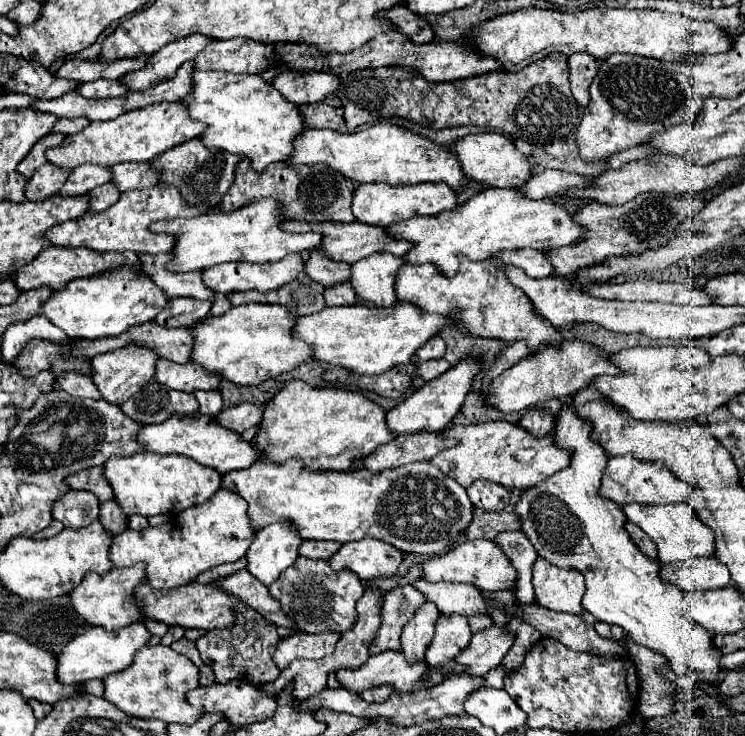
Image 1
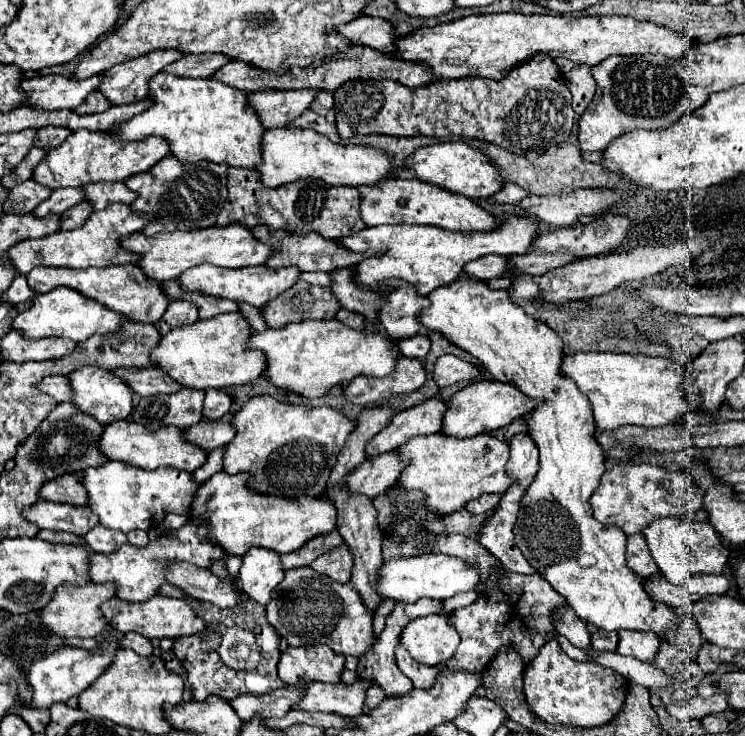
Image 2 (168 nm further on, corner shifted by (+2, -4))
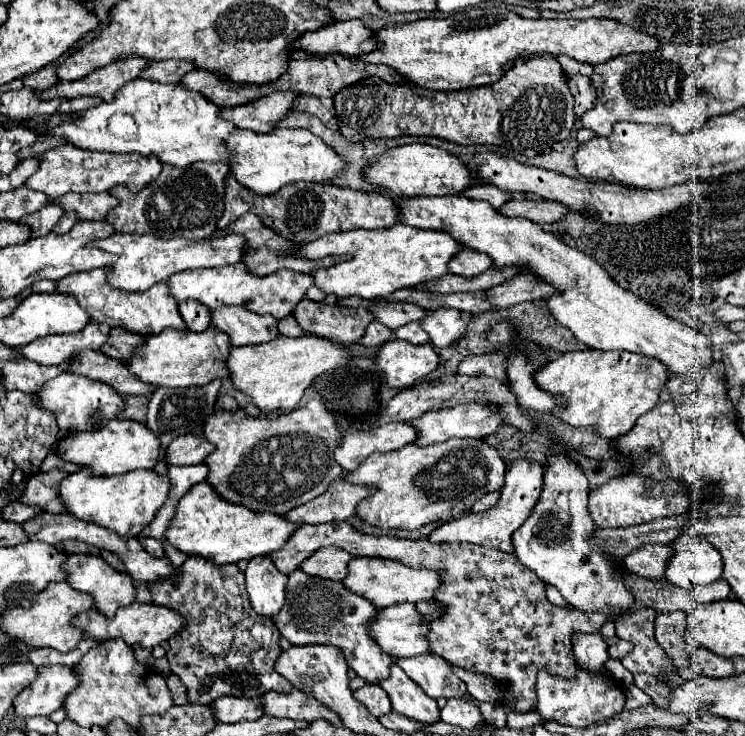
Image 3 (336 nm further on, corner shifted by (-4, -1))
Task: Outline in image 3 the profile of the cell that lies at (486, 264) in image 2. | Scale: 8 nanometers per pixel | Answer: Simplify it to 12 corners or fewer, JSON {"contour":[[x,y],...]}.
{"contour":[[460,249],[448,273],[474,277],[492,267],[488,255]]}

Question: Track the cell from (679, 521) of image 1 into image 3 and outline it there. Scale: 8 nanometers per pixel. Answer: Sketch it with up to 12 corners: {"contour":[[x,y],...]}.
{"contour":[[680,535],[666,579],[678,587],[722,577],[722,555],[706,539]]}

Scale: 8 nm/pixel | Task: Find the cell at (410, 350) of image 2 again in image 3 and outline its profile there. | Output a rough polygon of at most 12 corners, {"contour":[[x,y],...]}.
{"contour":[[418,321],[396,329],[398,339],[414,345],[428,343],[428,333]]}

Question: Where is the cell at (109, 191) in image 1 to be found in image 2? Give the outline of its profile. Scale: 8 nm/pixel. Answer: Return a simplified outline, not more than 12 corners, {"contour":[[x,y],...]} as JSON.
{"contour":[[84,200],[62,214],[60,230],[82,226],[92,212]]}

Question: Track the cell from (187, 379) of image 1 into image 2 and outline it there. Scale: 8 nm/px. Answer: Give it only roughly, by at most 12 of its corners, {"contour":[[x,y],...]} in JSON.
{"contour":[[116,368],[140,396],[176,394],[182,386],[158,368]]}

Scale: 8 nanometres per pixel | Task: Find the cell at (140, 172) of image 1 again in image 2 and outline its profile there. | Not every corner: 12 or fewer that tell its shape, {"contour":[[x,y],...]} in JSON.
{"contour":[[124,182],[84,186],[94,210],[114,202],[130,204],[136,194]]}

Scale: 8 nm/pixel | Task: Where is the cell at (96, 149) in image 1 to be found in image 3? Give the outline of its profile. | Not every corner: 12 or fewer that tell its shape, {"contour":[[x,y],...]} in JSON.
{"contour":[[60,145],[26,181],[48,199],[142,191],[162,165],[154,157]]}

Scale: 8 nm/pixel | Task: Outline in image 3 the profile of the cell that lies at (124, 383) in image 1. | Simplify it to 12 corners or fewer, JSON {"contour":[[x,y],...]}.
{"contour":[[68,371],[34,395],[70,433],[98,431],[124,409],[96,379]]}

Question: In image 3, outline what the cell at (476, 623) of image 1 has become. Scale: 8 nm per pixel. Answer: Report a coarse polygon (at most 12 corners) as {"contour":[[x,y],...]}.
{"contour":[[304,525],[268,557],[322,547],[436,569],[430,651],[536,709],[536,673],[574,679],[570,637],[602,613],[556,607],[514,553]]}

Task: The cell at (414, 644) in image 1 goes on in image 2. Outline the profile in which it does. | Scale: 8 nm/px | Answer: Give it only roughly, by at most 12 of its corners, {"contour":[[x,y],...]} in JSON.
{"contour":[[402,646],[396,648],[398,668],[416,688],[430,688],[436,670],[414,662]]}

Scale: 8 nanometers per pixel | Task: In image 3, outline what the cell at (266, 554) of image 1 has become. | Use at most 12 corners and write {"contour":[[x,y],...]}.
{"contour":[[268,557],[244,573],[252,609],[274,619],[288,577]]}

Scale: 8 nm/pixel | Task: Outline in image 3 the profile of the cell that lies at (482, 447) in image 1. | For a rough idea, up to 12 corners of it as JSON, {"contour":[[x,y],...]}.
{"contour":[[480,439],[372,453],[348,483],[370,527],[462,517],[504,485]]}

